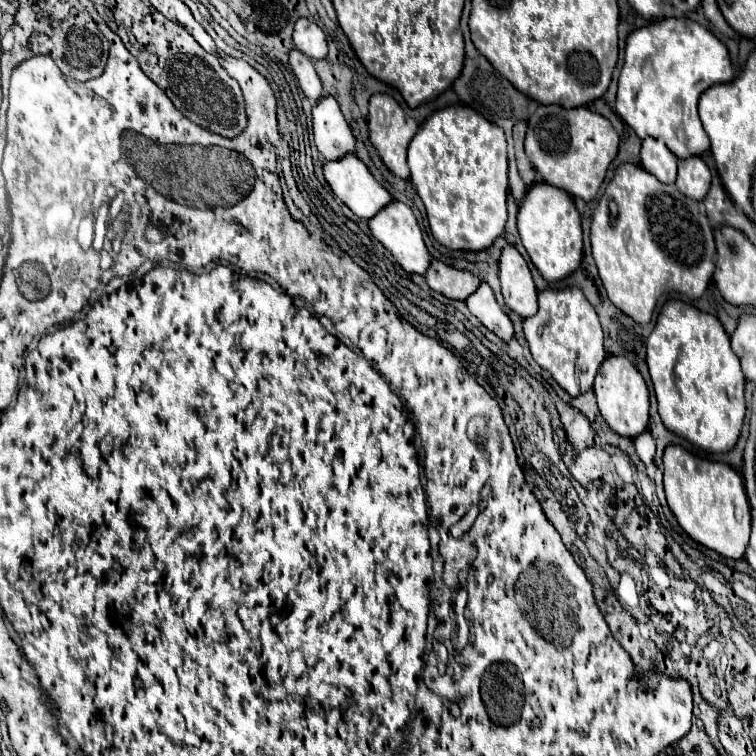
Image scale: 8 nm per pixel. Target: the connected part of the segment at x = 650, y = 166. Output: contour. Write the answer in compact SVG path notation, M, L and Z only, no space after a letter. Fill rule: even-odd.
M644 139L642 141L642 167L652 173L658 181L662 183L674 183L676 181L676 169L678 169L678 159L664 147L662 141L658 139Z

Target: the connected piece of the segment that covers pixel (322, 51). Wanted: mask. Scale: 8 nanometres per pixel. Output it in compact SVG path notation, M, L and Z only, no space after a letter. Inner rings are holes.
M306 17L296 21L292 41L298 51L302 51L304 55L308 55L312 59L324 59L328 55L328 45L326 45L326 37L324 37L322 29Z

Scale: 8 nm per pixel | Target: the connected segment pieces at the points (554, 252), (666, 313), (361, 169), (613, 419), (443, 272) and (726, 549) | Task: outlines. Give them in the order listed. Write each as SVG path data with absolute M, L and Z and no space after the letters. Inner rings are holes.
M534 183L520 203L518 233L530 261L546 281L560 281L574 273L582 261L582 225L572 197L548 183Z
M668 301L662 307L658 323L646 341L646 363L658 399L658 413L668 431L684 437L686 441L708 453L728 453L730 449L734 449L742 433L746 415L746 379L740 369L740 359L730 347L730 339L722 323L714 315L702 313L682 301Z
M346 155L336 163L326 163L324 177L334 195L360 219L372 219L394 201L394 197L374 179L370 169L356 155Z
M606 357L600 365L594 381L594 393L598 399L598 409L612 431L622 437L636 439L642 431L648 429L648 387L640 371L626 357Z
M436 259L432 261L432 265L424 277L432 291L438 291L444 297L456 299L456 301L466 301L480 285L480 279L476 275L472 275L470 271L454 269Z
M668 445L662 461L666 499L680 527L706 549L728 559L742 559L750 535L750 505L742 477L726 463L700 459L678 445Z

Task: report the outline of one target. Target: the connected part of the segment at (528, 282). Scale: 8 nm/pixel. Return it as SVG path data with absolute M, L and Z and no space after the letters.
M506 245L500 255L500 285L506 305L522 319L536 315L536 285L532 273L516 247Z

